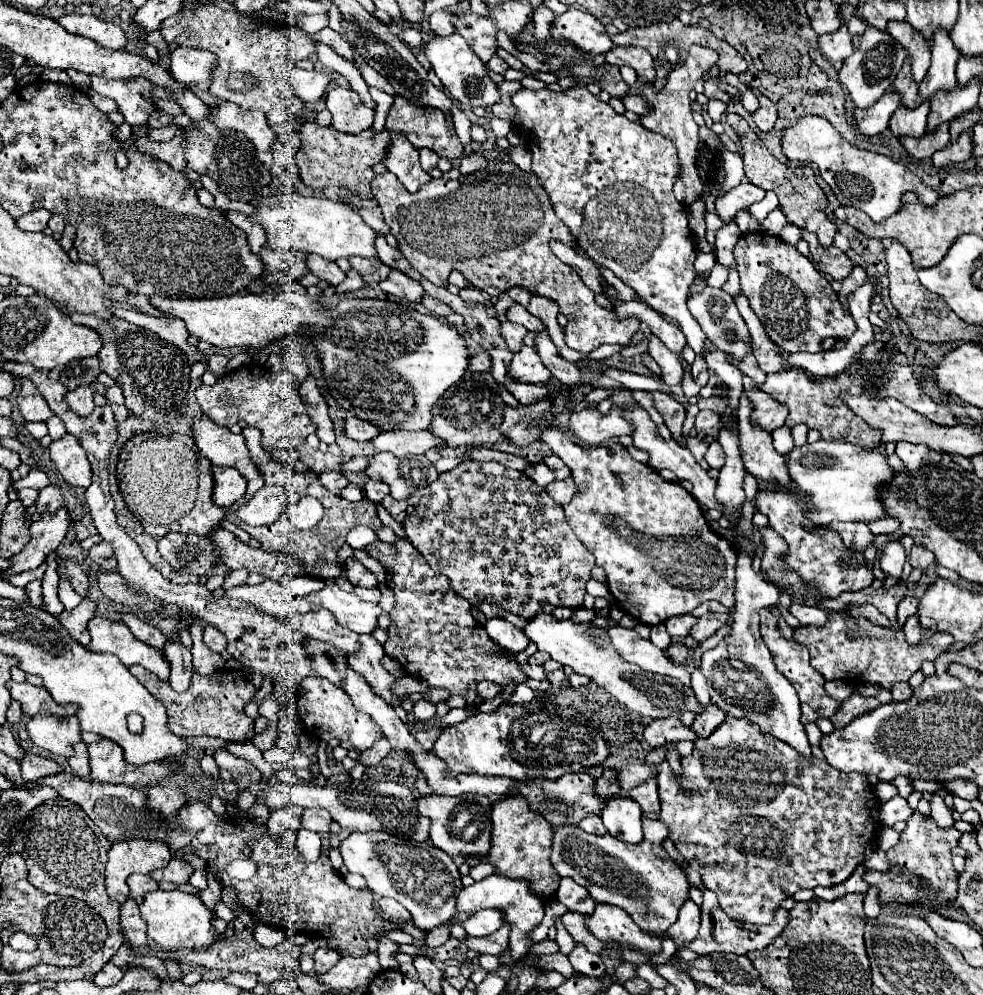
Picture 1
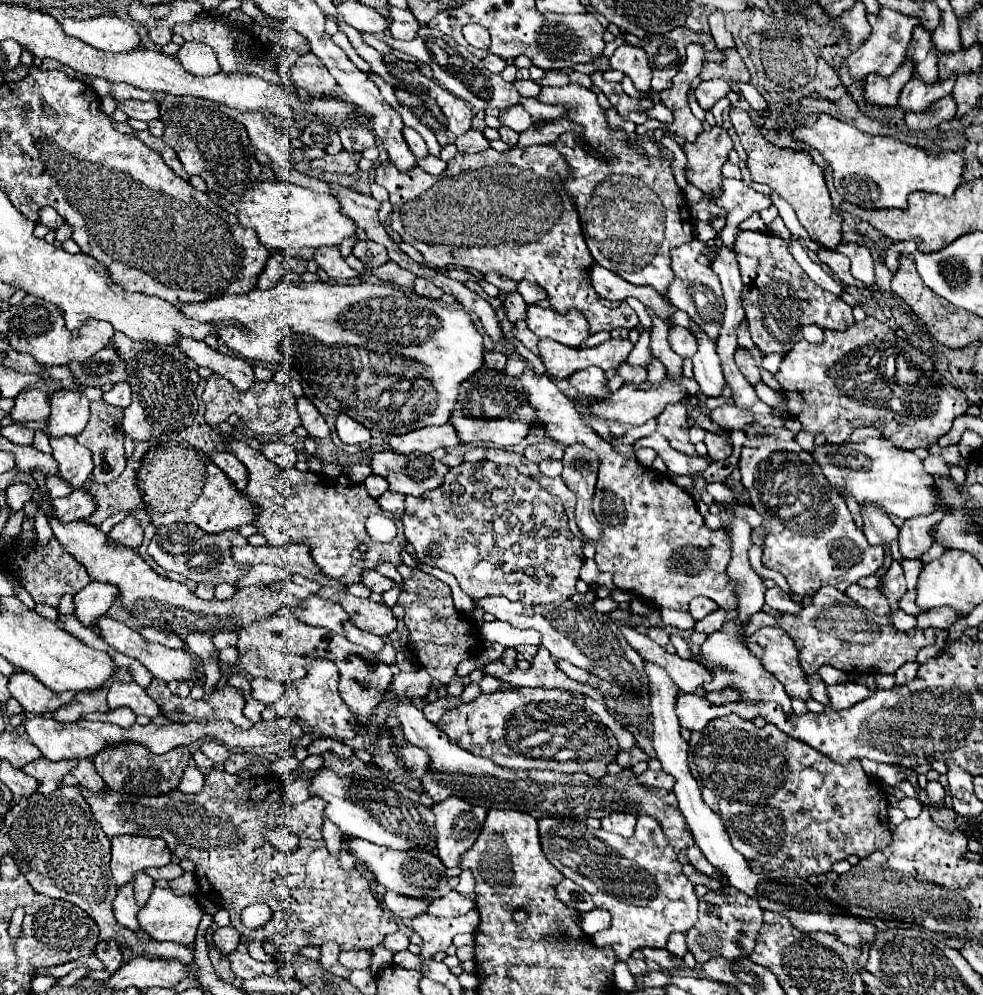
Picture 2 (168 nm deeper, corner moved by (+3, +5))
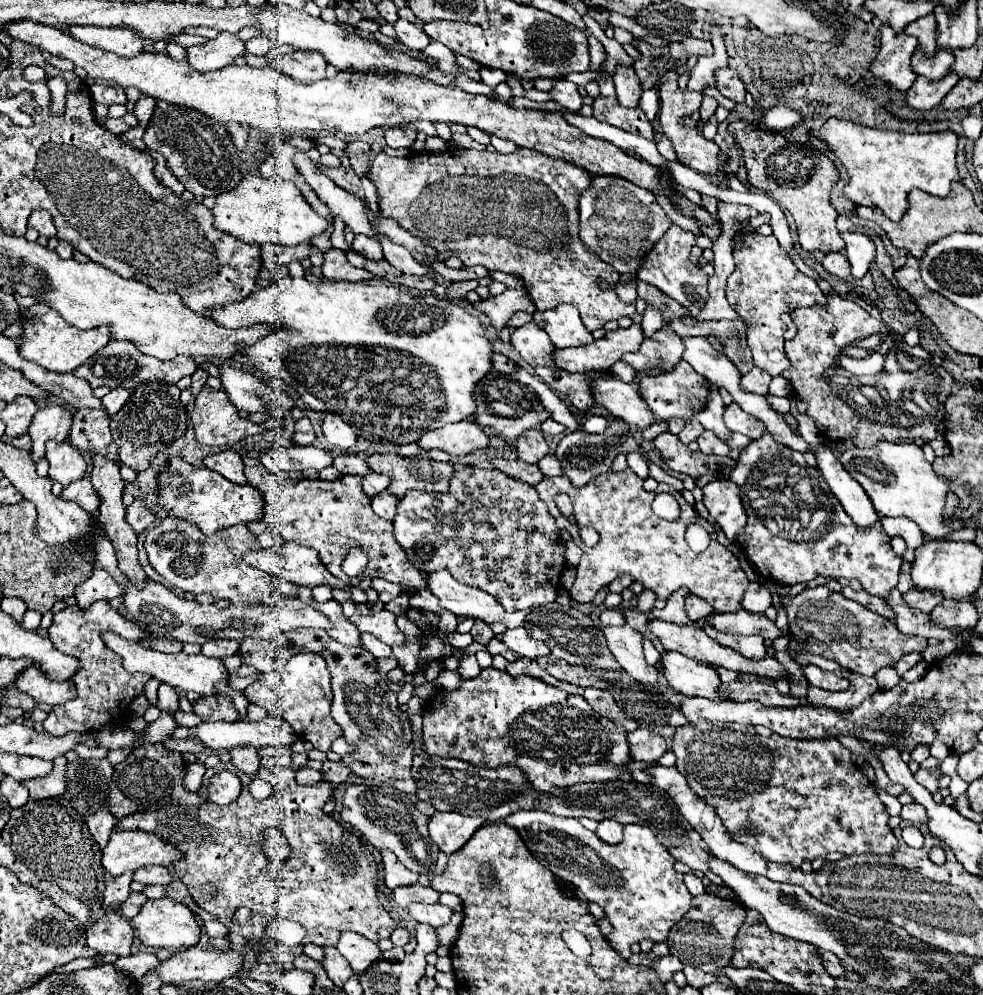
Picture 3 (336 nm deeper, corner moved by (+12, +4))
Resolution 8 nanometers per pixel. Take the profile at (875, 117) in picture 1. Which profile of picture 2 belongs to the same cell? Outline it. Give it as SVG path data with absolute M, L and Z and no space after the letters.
M905 60L897 72L893 72L891 76L879 76L879 74L871 74L865 82L865 96L871 104L877 106L895 106L901 94L901 88L911 80L913 76L913 64L909 60Z

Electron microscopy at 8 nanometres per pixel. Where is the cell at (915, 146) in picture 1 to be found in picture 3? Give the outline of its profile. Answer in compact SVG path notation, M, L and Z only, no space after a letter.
M948 73L944 79L940 81L928 81L924 77L918 77L914 81L914 85L908 89L906 99L908 99L908 107L916 109L916 111L930 111L936 105L940 105L940 101L946 97L946 93L960 81L958 75Z

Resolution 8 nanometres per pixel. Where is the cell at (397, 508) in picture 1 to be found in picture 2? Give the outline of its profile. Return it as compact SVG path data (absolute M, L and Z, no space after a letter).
M385 492L377 502L379 502L379 506L381 506L381 510L387 510L387 512L391 512L393 516L397 516L397 518L401 518L401 514L403 514L403 496L399 496L399 494L393 494L393 492Z

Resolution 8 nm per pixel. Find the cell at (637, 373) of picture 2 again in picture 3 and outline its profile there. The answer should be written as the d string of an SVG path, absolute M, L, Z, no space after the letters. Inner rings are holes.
M662 327L652 339L646 339L638 351L622 355L622 361L636 371L650 369L656 365L660 365L664 371L672 371L672 367L680 361L682 351L682 339L670 327ZM658 359L662 359L662 363Z

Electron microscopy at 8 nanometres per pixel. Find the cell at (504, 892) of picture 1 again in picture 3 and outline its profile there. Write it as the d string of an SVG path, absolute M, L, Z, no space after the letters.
M412 903L408 907L408 911L410 911L414 921L426 923L426 925L432 925L432 927L446 925L450 921L450 915L452 915L452 909L446 907L446 905L440 905L440 903L432 903L432 905Z

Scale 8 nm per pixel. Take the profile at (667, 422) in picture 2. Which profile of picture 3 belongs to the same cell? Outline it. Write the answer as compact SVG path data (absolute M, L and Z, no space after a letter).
M670 431L660 433L652 443L660 451L662 461L668 469L690 475L698 487L704 487L706 483L710 483L714 479L728 479L730 471L736 465L736 461L732 461L730 457L692 453Z

